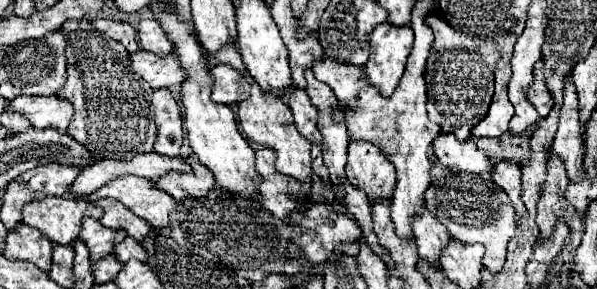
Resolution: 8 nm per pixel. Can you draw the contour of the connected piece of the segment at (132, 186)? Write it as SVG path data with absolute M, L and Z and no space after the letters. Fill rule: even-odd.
M120 176L112 182L104 184L96 194L82 198L88 202L96 202L100 198L114 198L122 202L128 210L132 210L138 218L150 222L156 228L164 228L170 224L170 214L178 210L176 200L158 190L152 180L138 176Z

